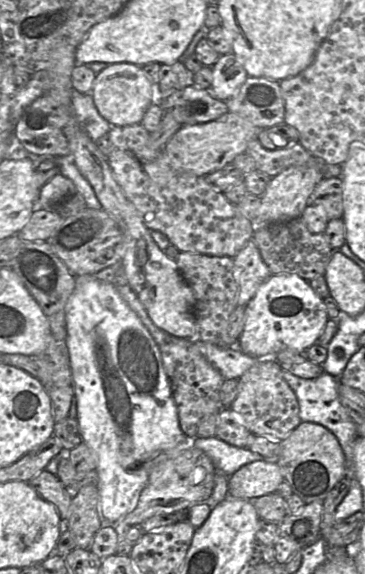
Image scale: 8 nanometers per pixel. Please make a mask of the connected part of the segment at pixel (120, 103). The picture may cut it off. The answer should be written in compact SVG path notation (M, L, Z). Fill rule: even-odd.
M114 63L96 74L91 96L98 112L111 126L140 124L153 103L153 84L142 67L131 63Z

